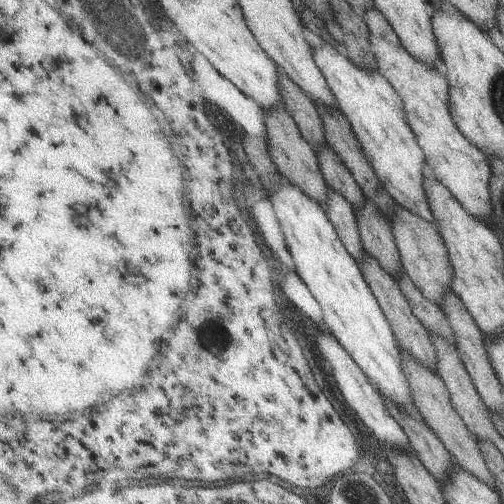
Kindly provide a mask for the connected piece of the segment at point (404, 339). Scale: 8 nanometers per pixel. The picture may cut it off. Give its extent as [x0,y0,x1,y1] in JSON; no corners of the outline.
[359,253,436,371]

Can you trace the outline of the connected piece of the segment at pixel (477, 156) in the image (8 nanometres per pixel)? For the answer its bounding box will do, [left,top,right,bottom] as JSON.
[361,6,490,219]

